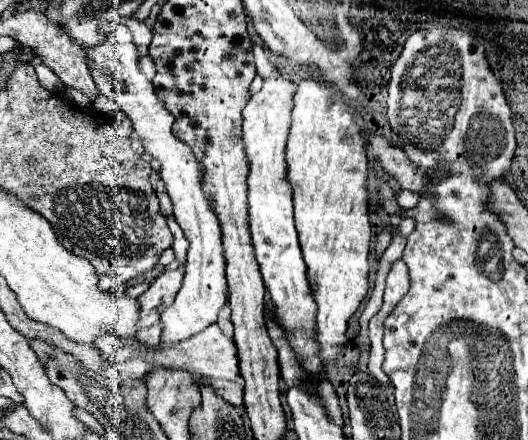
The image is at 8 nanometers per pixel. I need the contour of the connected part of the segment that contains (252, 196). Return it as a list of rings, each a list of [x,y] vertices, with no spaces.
[[[278,70],[264,80],[262,90],[250,98],[242,112],[242,132],[244,132],[244,150],[248,156],[248,224],[252,234],[252,244],[256,250],[256,262],[260,264],[260,274],[264,286],[270,294],[270,300],[276,308],[276,320],[284,326],[292,348],[296,350],[302,366],[320,374],[320,360],[316,358],[316,340],[314,340],[314,320],[316,320],[316,302],[310,294],[308,278],[304,276],[304,260],[300,254],[300,244],[296,238],[294,218],[292,218],[292,190],[284,182],[284,142],[288,138],[290,114],[292,114],[292,96],[296,84],[290,76],[280,76]]]

